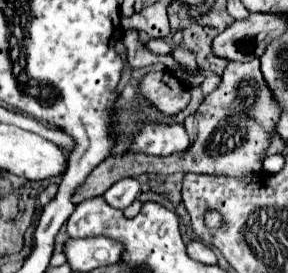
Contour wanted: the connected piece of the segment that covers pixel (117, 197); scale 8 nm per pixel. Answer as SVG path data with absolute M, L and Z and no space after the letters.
M126 177L126 179L120 179L118 183L114 183L102 197L114 209L126 209L132 203L132 195L136 189L138 189L138 183L130 177Z

